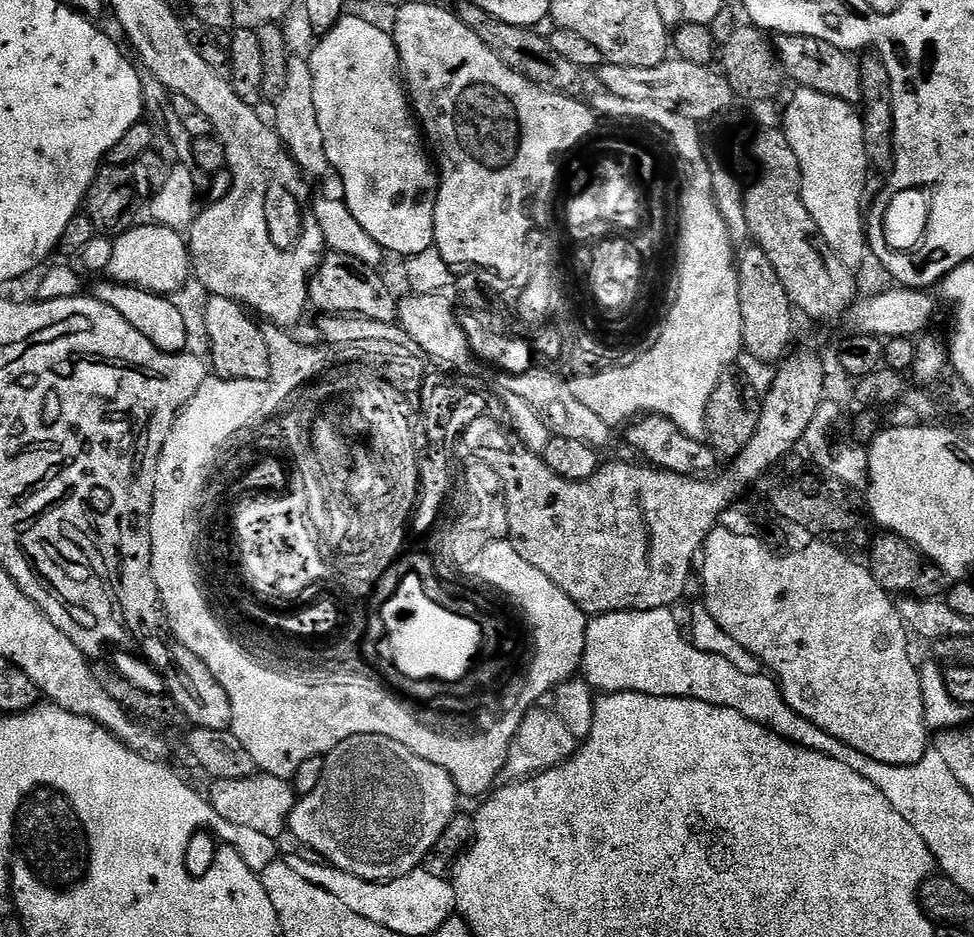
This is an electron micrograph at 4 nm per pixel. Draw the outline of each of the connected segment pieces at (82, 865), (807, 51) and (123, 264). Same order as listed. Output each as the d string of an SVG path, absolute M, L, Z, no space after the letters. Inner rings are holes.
M37 790L24 801L18 817L18 848L42 883L64 890L83 881L88 870L88 837L71 802L61 792Z
M777 35L774 47L785 73L797 80L800 88L809 88L815 92L826 94L830 98L844 100L853 106L859 105L863 98L862 74L857 57L850 52L838 50L838 46L830 46L830 42L822 42L822 38L809 36Z
M155 222L147 223L135 225L113 241L112 258L106 272L115 283L169 296L187 287L191 280L191 252L187 239L179 231Z

